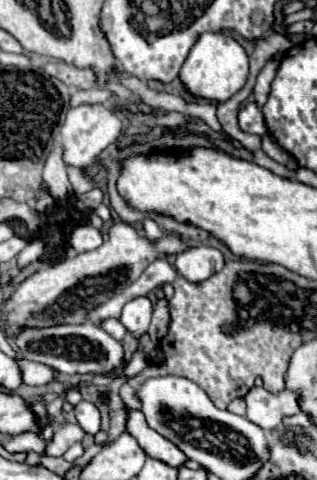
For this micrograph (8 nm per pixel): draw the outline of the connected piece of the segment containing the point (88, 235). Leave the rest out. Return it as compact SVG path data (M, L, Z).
M89 224L76 226L70 244L78 253L97 249L103 243L102 234Z

